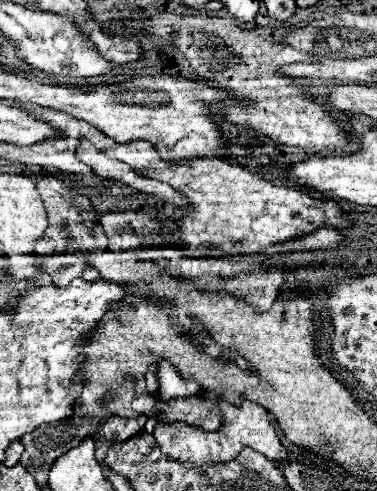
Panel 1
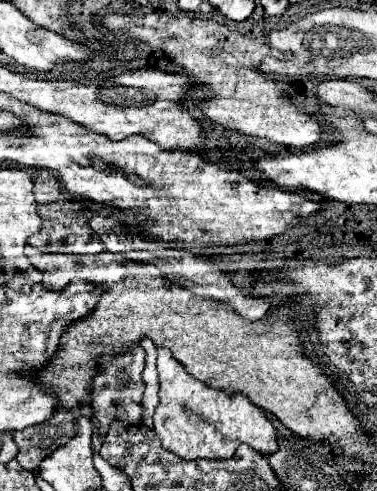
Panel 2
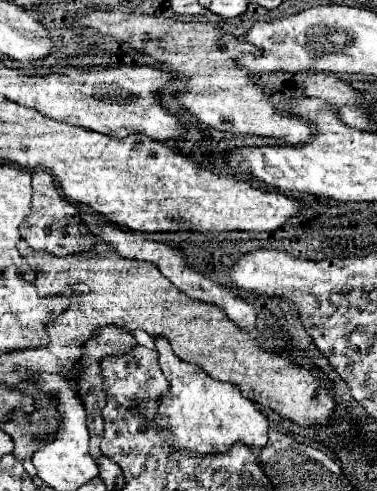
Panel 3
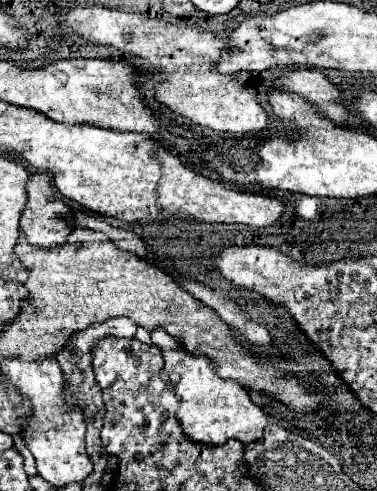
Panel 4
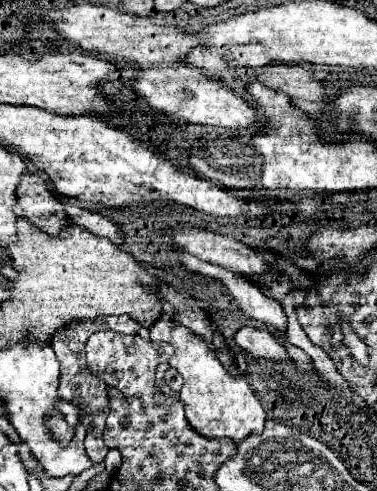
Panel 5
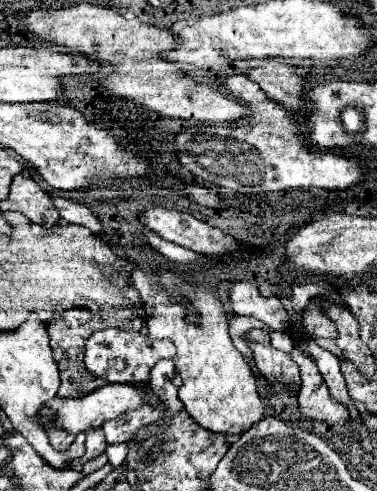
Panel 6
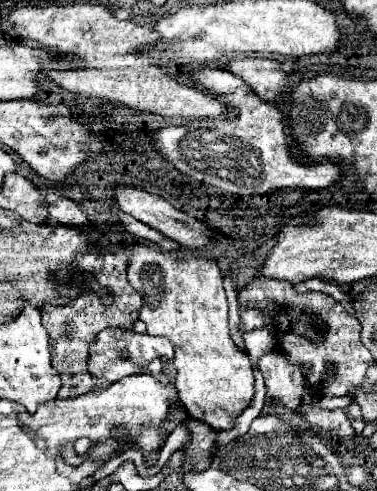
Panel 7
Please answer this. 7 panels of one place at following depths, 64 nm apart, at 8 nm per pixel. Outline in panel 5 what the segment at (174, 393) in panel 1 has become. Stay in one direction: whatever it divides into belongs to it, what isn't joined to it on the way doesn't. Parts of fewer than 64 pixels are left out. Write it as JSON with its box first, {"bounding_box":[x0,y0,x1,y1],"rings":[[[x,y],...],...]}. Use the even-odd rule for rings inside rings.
{"bounding_box":[150,302,266,440],"rings":[[[164,302],[164,312],[160,320],[150,328],[150,340],[166,342],[174,346],[174,354],[170,356],[168,364],[170,368],[176,368],[184,384],[180,388],[180,400],[184,402],[186,420],[204,438],[232,438],[232,440],[244,440],[250,434],[260,434],[264,430],[266,412],[258,400],[258,396],[252,392],[248,380],[244,374],[238,374],[236,378],[230,376],[230,372],[216,360],[210,348],[206,348],[204,340],[200,336],[190,334],[184,326],[176,324],[172,320],[174,312]]]}

